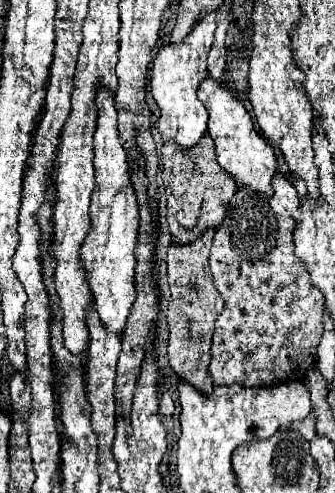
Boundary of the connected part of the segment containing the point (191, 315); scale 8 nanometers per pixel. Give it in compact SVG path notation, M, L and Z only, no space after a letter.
M205 229L199 239L187 245L171 243L167 249L167 271L169 271L169 307L167 307L167 329L169 329L169 363L175 373L197 387L203 395L213 391L213 379L209 375L209 349L215 329L215 319L223 311L223 299L217 293L211 271L207 265L211 241L215 229Z

